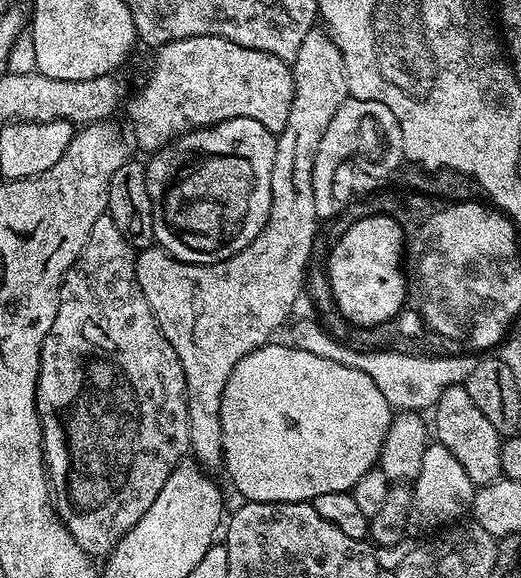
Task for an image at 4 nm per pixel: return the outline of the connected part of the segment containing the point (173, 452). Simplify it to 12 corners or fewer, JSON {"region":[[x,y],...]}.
{"region":[[106,212],[36,412],[56,514],[107,556],[190,454],[186,376]]}

